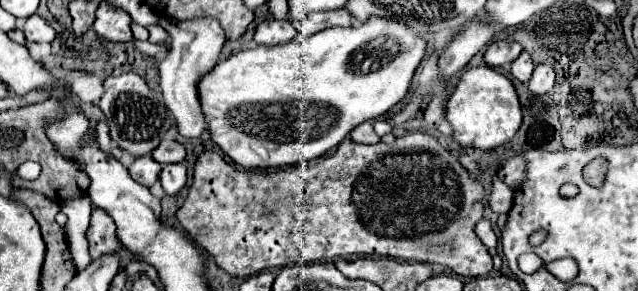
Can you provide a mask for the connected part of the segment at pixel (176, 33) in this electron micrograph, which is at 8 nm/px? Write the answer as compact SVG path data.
M161 18L159 22L171 36L171 52L161 60L159 72L161 72L161 90L165 96L165 104L171 110L171 114L177 120L179 134L183 138L195 138L201 136L207 128L201 104L199 104L199 90L197 82L201 76L205 76L217 62L221 48L225 46L225 32L213 18L199 18L199 20L187 20L177 22L173 18Z

